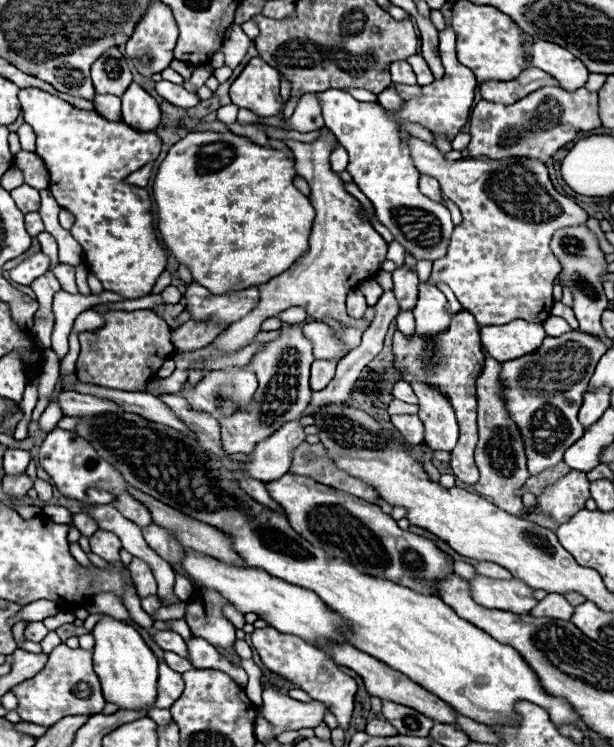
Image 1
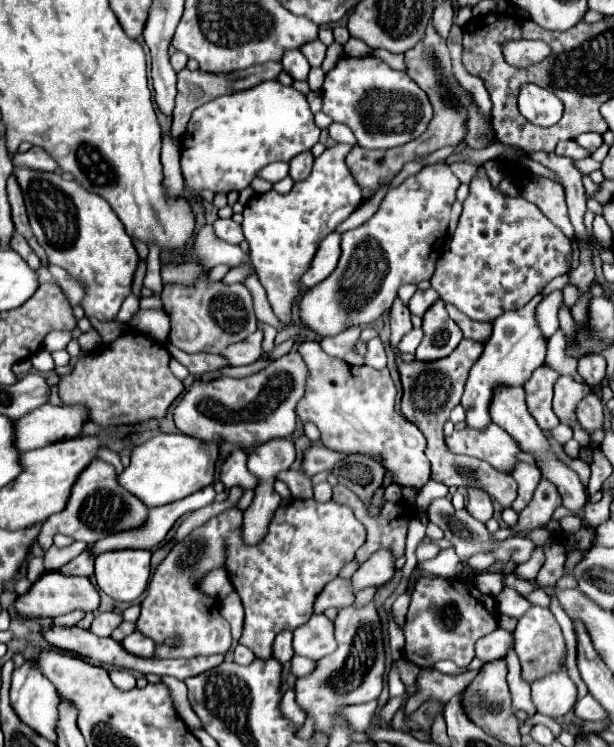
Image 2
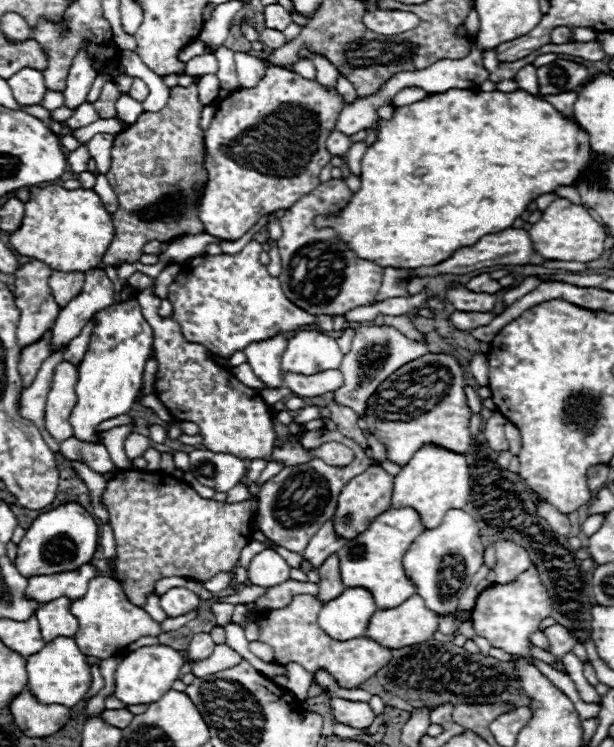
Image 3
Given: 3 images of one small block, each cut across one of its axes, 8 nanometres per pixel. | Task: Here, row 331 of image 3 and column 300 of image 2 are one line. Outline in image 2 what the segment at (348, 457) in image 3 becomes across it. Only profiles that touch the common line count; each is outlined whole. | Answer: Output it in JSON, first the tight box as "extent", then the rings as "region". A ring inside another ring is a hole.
{"extent":[290,152,314,182],"region":[[[300,152],[298,156],[294,156],[290,160],[290,176],[292,176],[292,180],[294,182],[304,180],[312,170],[312,162],[314,162],[314,156],[310,152]]]}

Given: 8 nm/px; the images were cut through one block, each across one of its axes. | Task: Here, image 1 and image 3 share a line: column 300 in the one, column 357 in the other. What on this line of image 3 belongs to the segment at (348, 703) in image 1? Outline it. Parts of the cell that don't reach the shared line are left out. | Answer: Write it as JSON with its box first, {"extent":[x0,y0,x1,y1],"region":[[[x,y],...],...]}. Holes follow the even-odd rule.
{"extent":[258,594,390,690],"region":[[[302,594],[302,596],[294,596],[292,602],[284,608],[266,610],[264,614],[258,616],[258,626],[260,626],[258,642],[266,642],[274,648],[274,660],[278,664],[296,662],[304,666],[310,674],[324,668],[338,682],[340,688],[348,688],[348,690],[360,688],[382,666],[386,666],[386,662],[390,662],[390,650],[378,646],[376,642],[370,642],[364,636],[356,638],[354,642],[332,640],[318,626],[320,608],[322,608],[322,602],[316,596]]]}

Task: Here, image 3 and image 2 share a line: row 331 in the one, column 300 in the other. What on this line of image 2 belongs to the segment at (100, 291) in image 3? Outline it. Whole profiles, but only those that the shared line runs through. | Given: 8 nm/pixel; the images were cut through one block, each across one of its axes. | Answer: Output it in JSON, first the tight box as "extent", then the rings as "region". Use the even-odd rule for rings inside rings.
{"extent":[282,50,310,82],"region":[[[300,50],[286,52],[284,58],[282,58],[282,66],[284,66],[284,72],[288,72],[294,80],[302,80],[302,82],[308,80],[310,64],[308,64],[308,60],[304,58],[304,54]]]}

